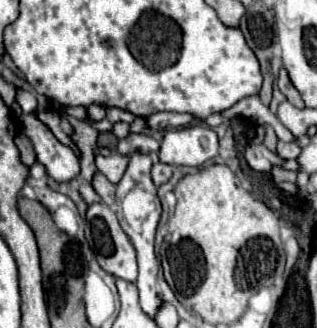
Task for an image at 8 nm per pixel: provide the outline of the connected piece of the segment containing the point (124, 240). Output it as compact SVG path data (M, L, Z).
M93 203L85 217L85 237L93 247L99 265L125 281L137 279L135 247L119 227L115 213L105 203Z

